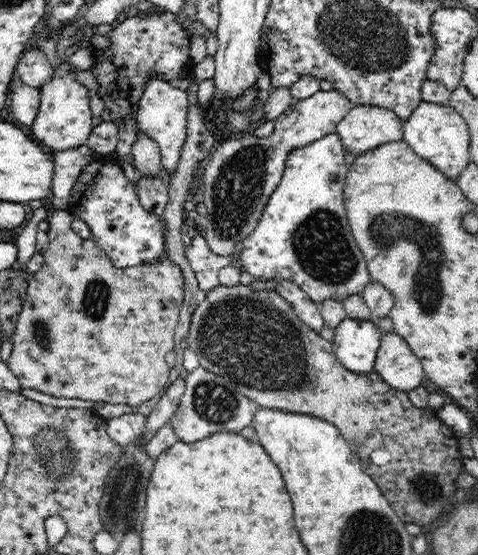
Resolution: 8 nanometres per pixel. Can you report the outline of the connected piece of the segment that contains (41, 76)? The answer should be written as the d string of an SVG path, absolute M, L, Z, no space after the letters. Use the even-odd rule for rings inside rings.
M24 51L17 63L21 84L40 90L53 77L53 71L43 52Z

